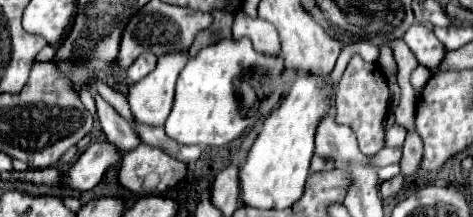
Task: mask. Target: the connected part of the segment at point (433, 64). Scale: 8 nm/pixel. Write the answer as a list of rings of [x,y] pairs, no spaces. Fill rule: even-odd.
[[[412,24],[410,30],[404,34],[404,42],[408,44],[408,48],[414,52],[418,64],[426,66],[430,72],[440,70],[440,64],[444,60],[446,48],[444,44],[434,36],[432,30]]]

